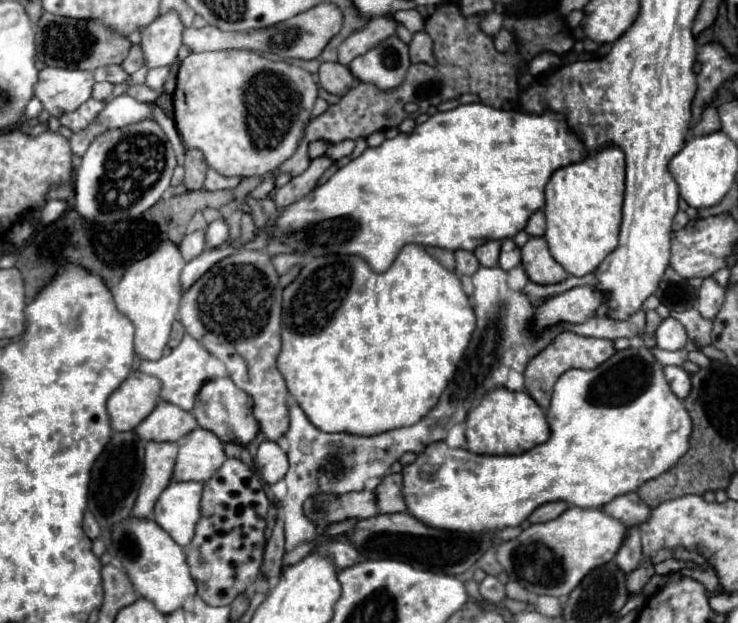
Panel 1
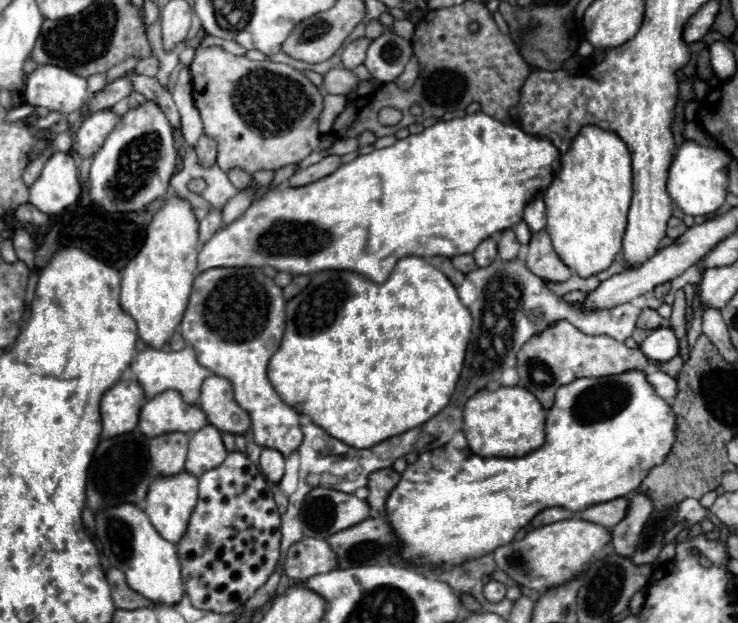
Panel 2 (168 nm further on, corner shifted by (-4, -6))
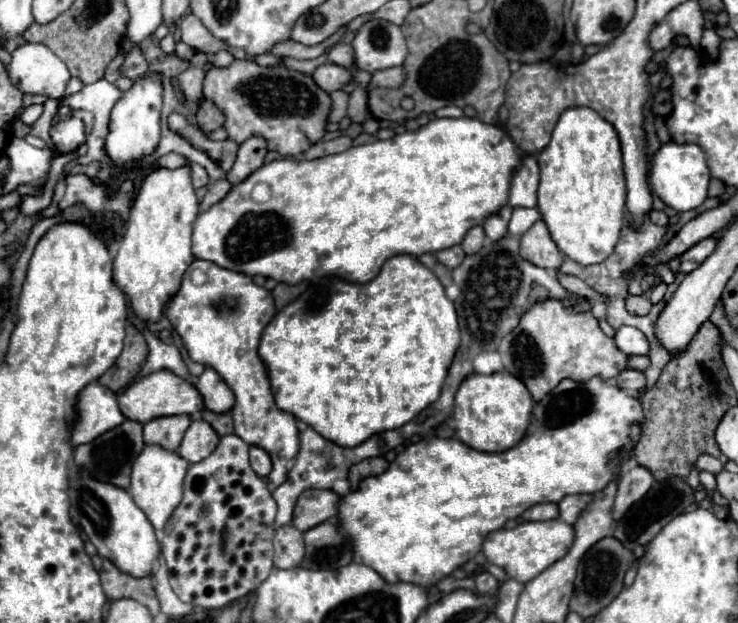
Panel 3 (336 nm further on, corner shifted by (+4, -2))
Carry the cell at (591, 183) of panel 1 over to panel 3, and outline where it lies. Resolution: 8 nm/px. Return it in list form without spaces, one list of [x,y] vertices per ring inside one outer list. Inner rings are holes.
[[[585,106],[567,108],[553,130],[551,142],[537,154],[537,162],[541,168],[537,208],[545,224],[549,226],[551,238],[555,240],[559,250],[565,256],[573,258],[575,262],[583,266],[599,264],[613,252],[623,226],[623,216],[626,216],[627,190],[621,146],[615,128],[605,118],[601,118],[593,108],[585,108]]]

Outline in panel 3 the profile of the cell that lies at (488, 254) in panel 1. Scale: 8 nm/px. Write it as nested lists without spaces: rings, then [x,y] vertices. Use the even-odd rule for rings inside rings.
[[[473,226],[473,228],[469,228],[469,232],[465,234],[461,246],[463,246],[465,254],[471,256],[471,254],[475,254],[475,252],[481,250],[483,242],[485,242],[485,232],[483,232],[483,228],[481,228],[481,226]]]

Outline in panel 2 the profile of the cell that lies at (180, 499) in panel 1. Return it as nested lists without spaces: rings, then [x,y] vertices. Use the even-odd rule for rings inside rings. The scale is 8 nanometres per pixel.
[[[181,472],[177,476],[157,478],[149,484],[145,512],[151,520],[151,524],[157,528],[157,532],[173,544],[177,544],[181,540],[181,536],[185,536],[185,528],[189,526],[189,516],[193,514],[193,508],[197,504],[197,484],[199,484],[199,480],[187,472]]]

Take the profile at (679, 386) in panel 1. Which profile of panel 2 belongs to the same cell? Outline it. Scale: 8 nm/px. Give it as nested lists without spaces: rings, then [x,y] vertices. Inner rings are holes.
[[[649,370],[647,380],[649,380],[649,384],[653,384],[655,392],[665,400],[673,400],[673,396],[677,396],[677,392],[679,392],[677,380],[673,376],[669,376],[667,372],[663,372],[663,370],[655,370],[653,374]]]

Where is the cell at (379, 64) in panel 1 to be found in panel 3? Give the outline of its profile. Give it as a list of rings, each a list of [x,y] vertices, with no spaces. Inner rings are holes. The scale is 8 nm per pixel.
[[[371,18],[353,36],[355,62],[361,70],[373,74],[383,68],[401,66],[407,56],[405,36],[399,26]]]

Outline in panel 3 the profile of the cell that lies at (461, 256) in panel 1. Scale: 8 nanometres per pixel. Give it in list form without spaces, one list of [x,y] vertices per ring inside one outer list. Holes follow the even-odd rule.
[[[451,246],[451,248],[439,250],[435,256],[437,256],[437,260],[439,260],[441,264],[445,264],[449,270],[453,270],[453,268],[457,268],[457,266],[463,262],[465,252],[463,252],[461,246]]]

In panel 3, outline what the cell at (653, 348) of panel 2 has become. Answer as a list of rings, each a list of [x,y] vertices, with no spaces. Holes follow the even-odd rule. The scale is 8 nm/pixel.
[[[621,326],[615,330],[615,336],[613,336],[613,342],[617,344],[617,348],[625,354],[647,354],[649,352],[649,342],[647,338],[643,336],[641,330],[633,328],[633,326]]]

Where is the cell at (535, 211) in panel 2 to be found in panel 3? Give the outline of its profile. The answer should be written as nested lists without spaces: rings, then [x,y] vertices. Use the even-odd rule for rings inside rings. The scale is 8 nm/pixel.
[[[525,154],[523,160],[521,160],[521,164],[513,172],[509,204],[513,208],[515,206],[535,208],[537,206],[537,186],[539,186],[537,160],[531,154]]]

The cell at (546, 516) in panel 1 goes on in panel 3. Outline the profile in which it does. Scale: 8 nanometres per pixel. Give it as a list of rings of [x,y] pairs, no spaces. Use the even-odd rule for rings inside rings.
[[[535,504],[521,514],[523,520],[553,520],[559,516],[557,504]]]

